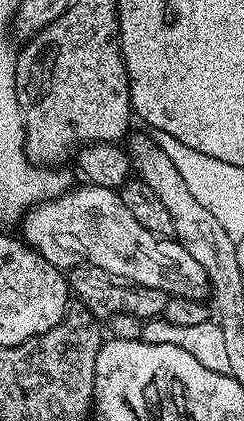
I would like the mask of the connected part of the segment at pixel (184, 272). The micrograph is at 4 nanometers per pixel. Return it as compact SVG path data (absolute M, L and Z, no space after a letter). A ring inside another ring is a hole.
M82 183L79 189L71 188L61 197L41 201L27 211L20 224L21 240L57 269L69 271L78 265L95 265L115 279L152 287L170 297L206 301L211 296L204 267L184 251L177 239L157 237L148 227L140 227L113 189Z

